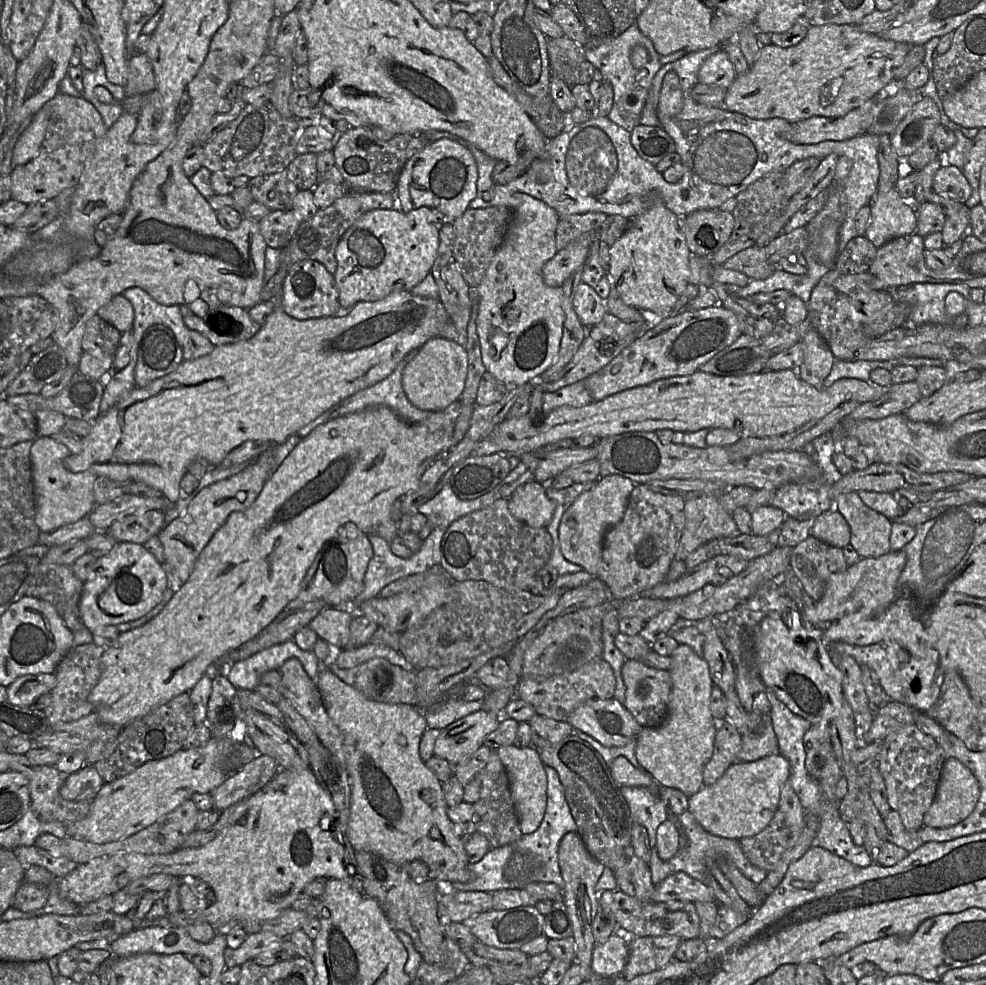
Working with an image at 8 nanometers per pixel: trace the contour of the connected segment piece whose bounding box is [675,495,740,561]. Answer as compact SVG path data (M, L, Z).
M702 495L685 502L685 526L676 549L676 559L684 561L704 543L740 534L732 514L722 507L720 499L718 495Z

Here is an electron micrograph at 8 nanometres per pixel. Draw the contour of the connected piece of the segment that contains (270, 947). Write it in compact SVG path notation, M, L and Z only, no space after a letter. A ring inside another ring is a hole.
M270 931L249 934L236 949L229 946L224 951L227 968L241 966L248 960L255 959L262 953L277 953L283 950L284 939Z

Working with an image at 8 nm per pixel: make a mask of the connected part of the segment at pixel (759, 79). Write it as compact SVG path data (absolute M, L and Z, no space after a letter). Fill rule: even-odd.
M851 24L810 26L805 38L794 46L783 48L772 43L762 46L748 72L737 75L727 89L722 106L753 119L783 118L790 123L813 116L842 117L891 87L894 70L903 63L911 46L863 32Z

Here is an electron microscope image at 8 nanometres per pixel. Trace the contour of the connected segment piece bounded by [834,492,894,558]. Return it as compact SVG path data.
M857 492L840 494L834 507L848 522L850 544L861 558L875 558L892 551L890 535L893 520L866 506Z

